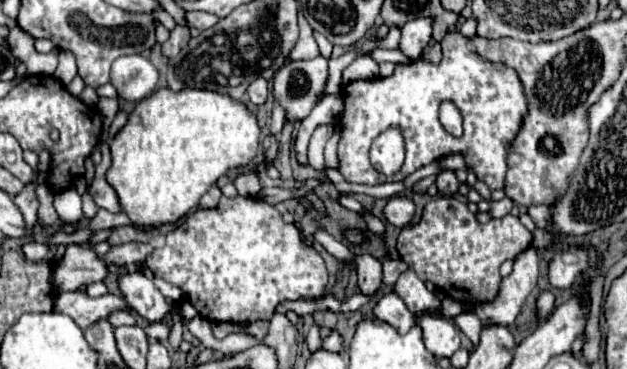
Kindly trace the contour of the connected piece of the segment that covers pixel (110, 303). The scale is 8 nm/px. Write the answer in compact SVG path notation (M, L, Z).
M74 291L74 293L58 293L58 297L54 299L54 311L72 317L74 323L82 329L86 329L88 325L92 325L94 321L106 317L116 309L128 309L128 305L124 297L110 293L92 299L82 291Z

